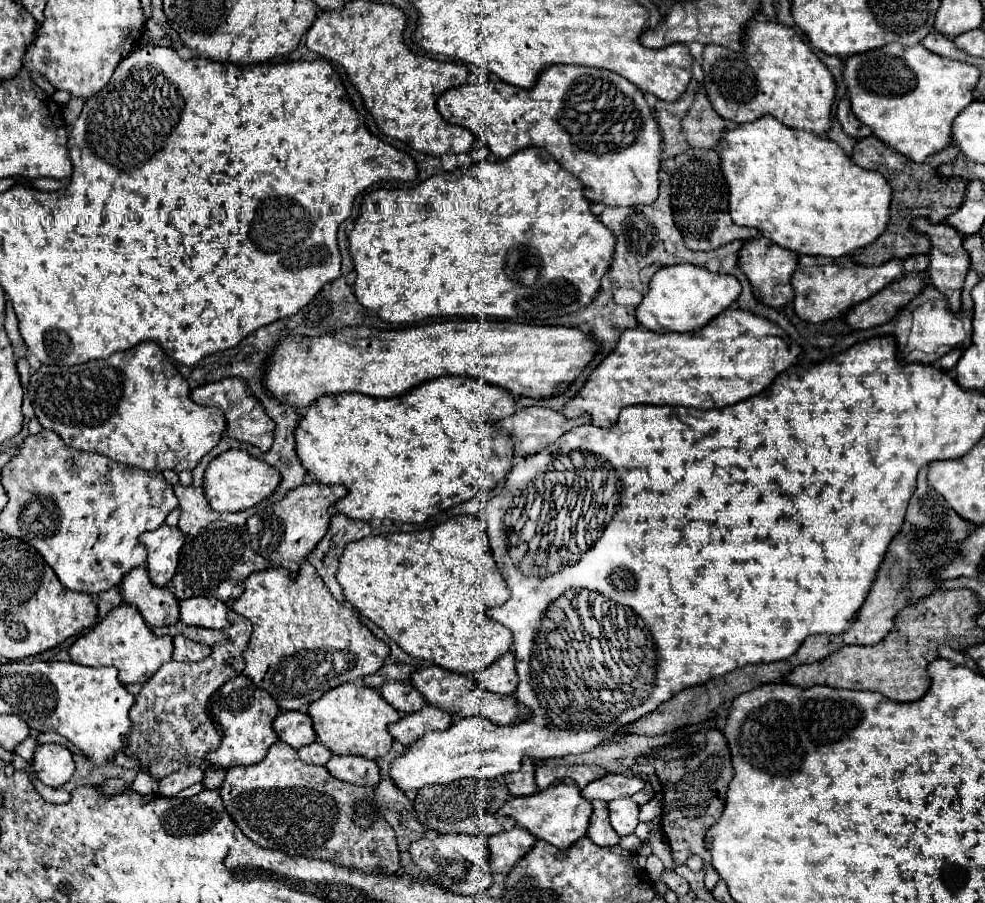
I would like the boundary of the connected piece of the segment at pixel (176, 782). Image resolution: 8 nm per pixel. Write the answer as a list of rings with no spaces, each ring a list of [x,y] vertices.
[[[187,767],[187,769],[181,769],[181,771],[171,773],[165,779],[161,779],[159,781],[159,793],[163,797],[175,797],[179,791],[199,783],[201,779],[203,779],[203,771],[199,767]]]

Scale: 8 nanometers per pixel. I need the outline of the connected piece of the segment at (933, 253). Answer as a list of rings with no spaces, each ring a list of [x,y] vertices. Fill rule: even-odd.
[[[941,223],[941,235],[931,237],[931,251],[929,251],[929,267],[927,267],[927,279],[929,283],[939,289],[949,303],[951,311],[959,311],[961,307],[961,287],[965,281],[965,275],[969,271],[969,255],[963,249],[963,237],[953,227]]]

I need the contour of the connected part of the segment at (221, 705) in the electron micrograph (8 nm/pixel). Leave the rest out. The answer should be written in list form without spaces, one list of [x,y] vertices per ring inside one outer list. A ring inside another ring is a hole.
[[[237,675],[231,681],[227,681],[211,697],[209,709],[221,727],[223,739],[221,739],[221,747],[205,757],[207,763],[223,769],[229,769],[235,765],[253,765],[267,755],[273,743],[277,743],[277,733],[273,731],[273,719],[277,717],[279,707],[265,689],[259,689],[245,675]]]

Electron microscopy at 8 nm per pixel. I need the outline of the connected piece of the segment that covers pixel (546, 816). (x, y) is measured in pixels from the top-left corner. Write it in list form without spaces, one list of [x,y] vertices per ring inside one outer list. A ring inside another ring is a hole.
[[[559,781],[527,797],[509,797],[499,809],[499,815],[513,817],[517,825],[527,829],[535,839],[543,839],[559,849],[567,849],[573,841],[587,833],[591,803],[581,795],[579,787],[573,781]]]

